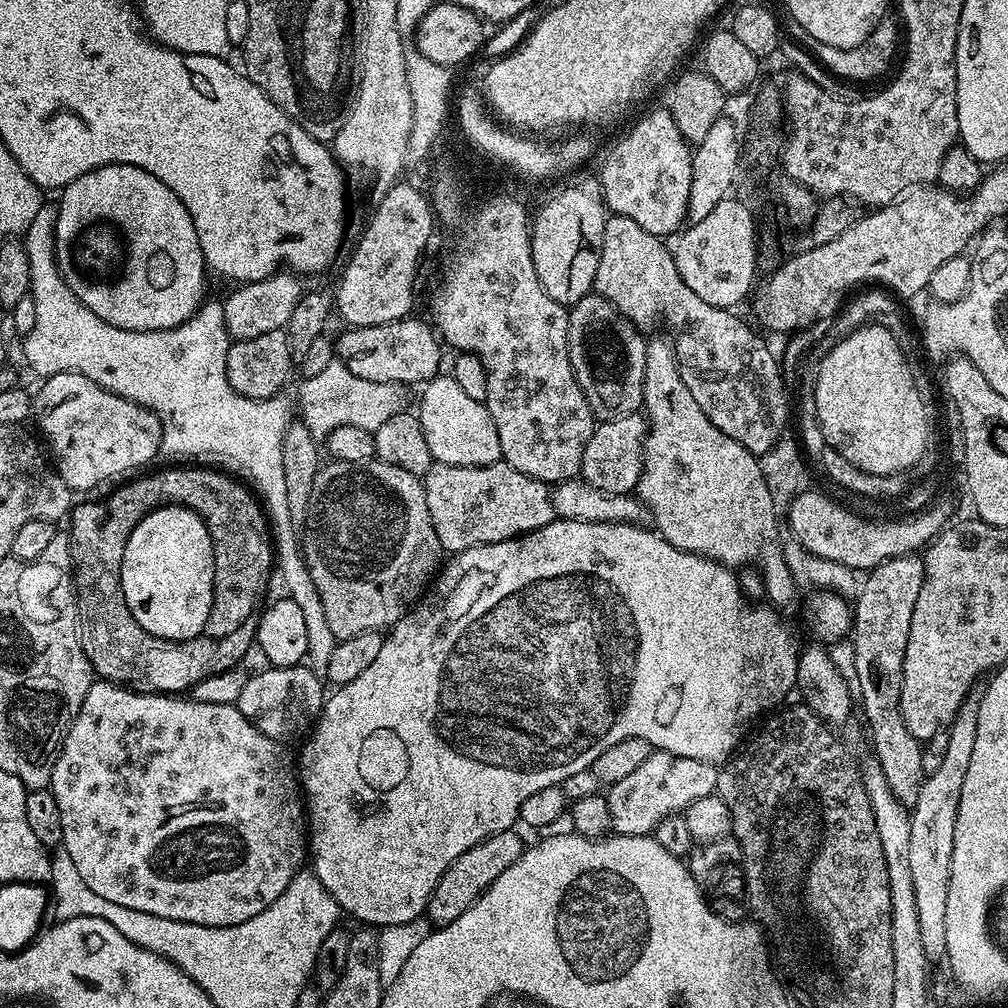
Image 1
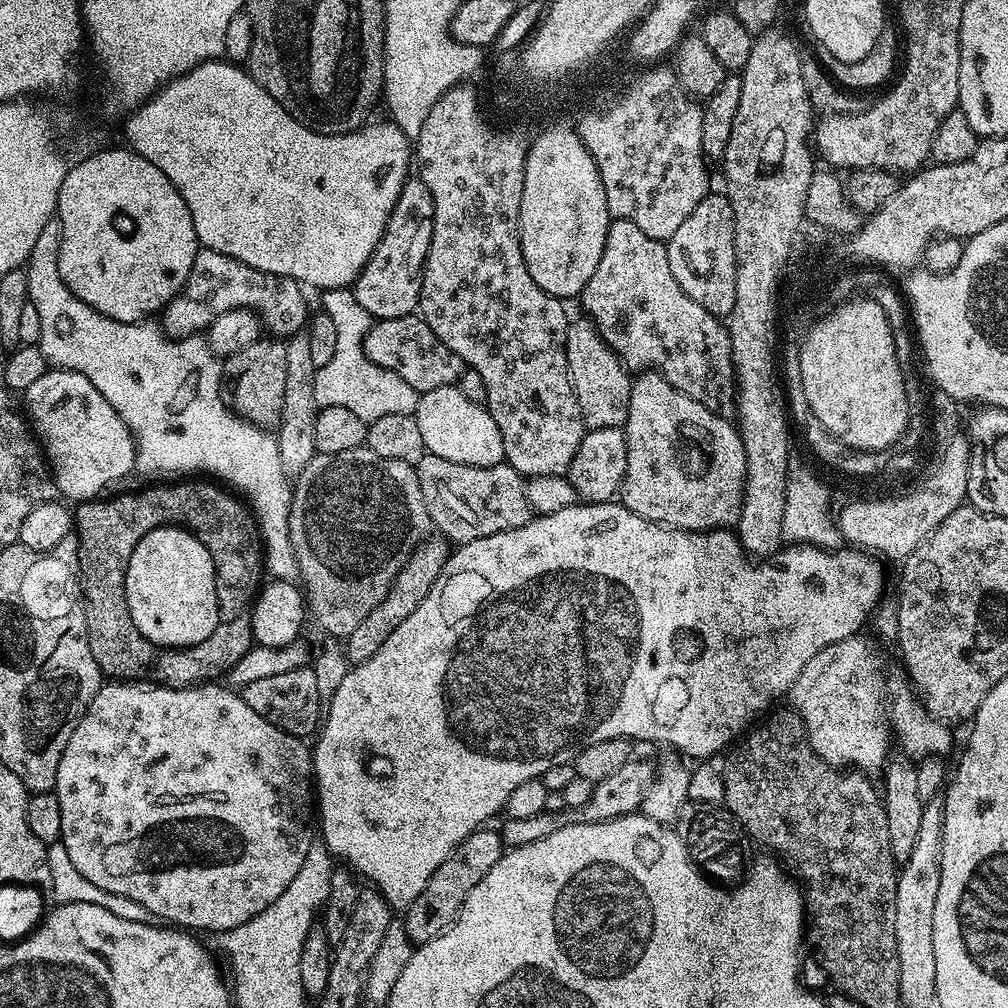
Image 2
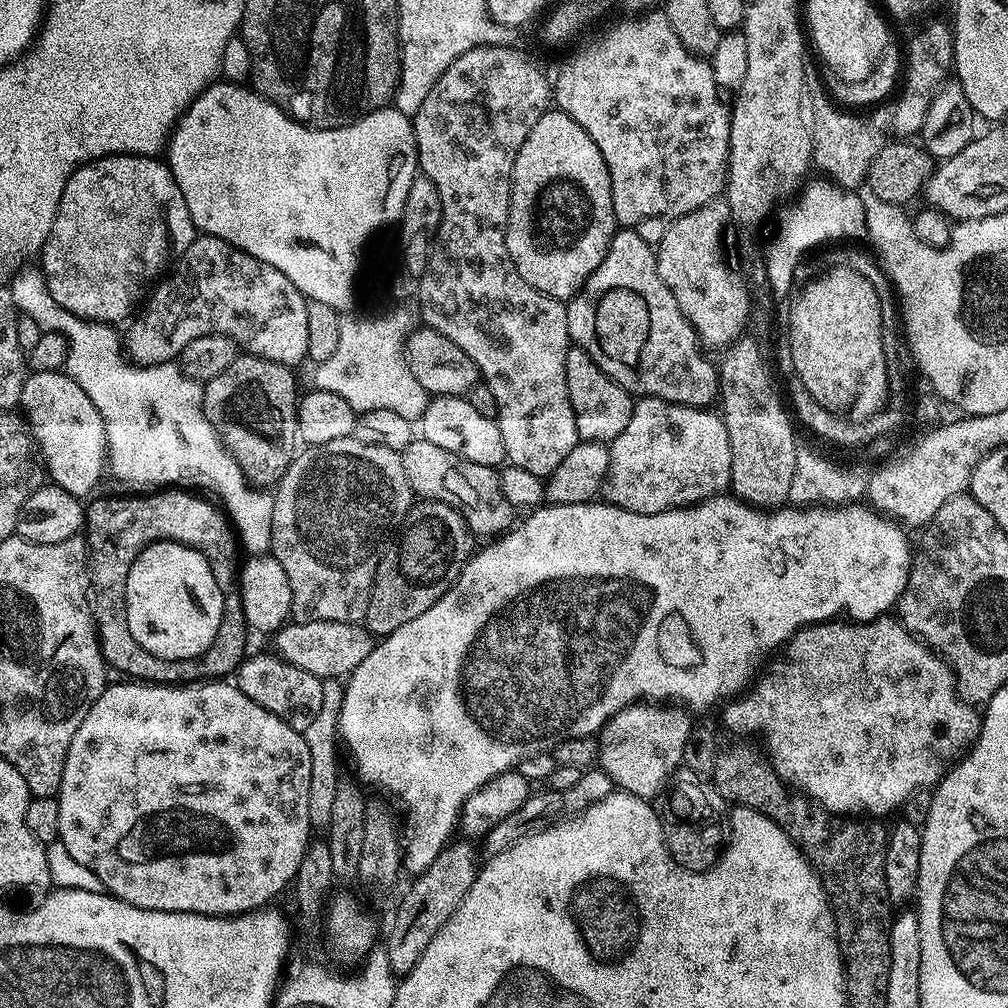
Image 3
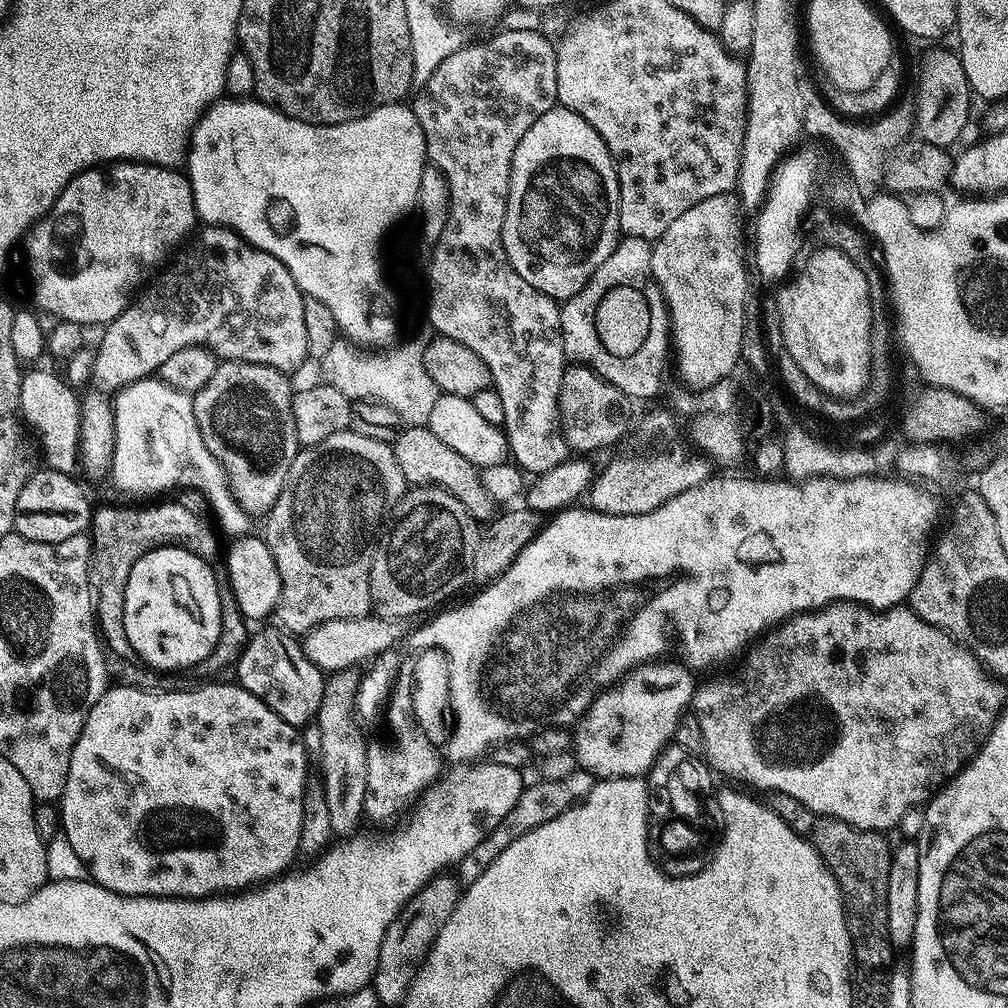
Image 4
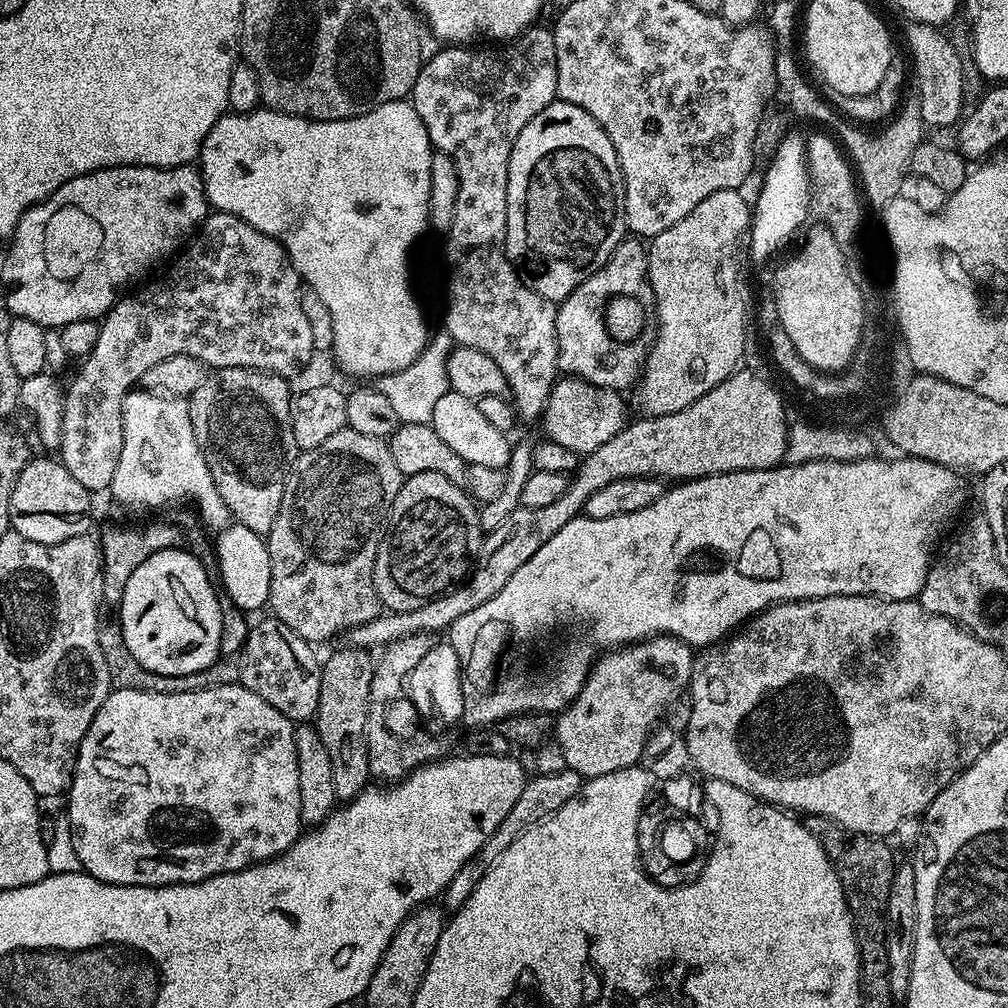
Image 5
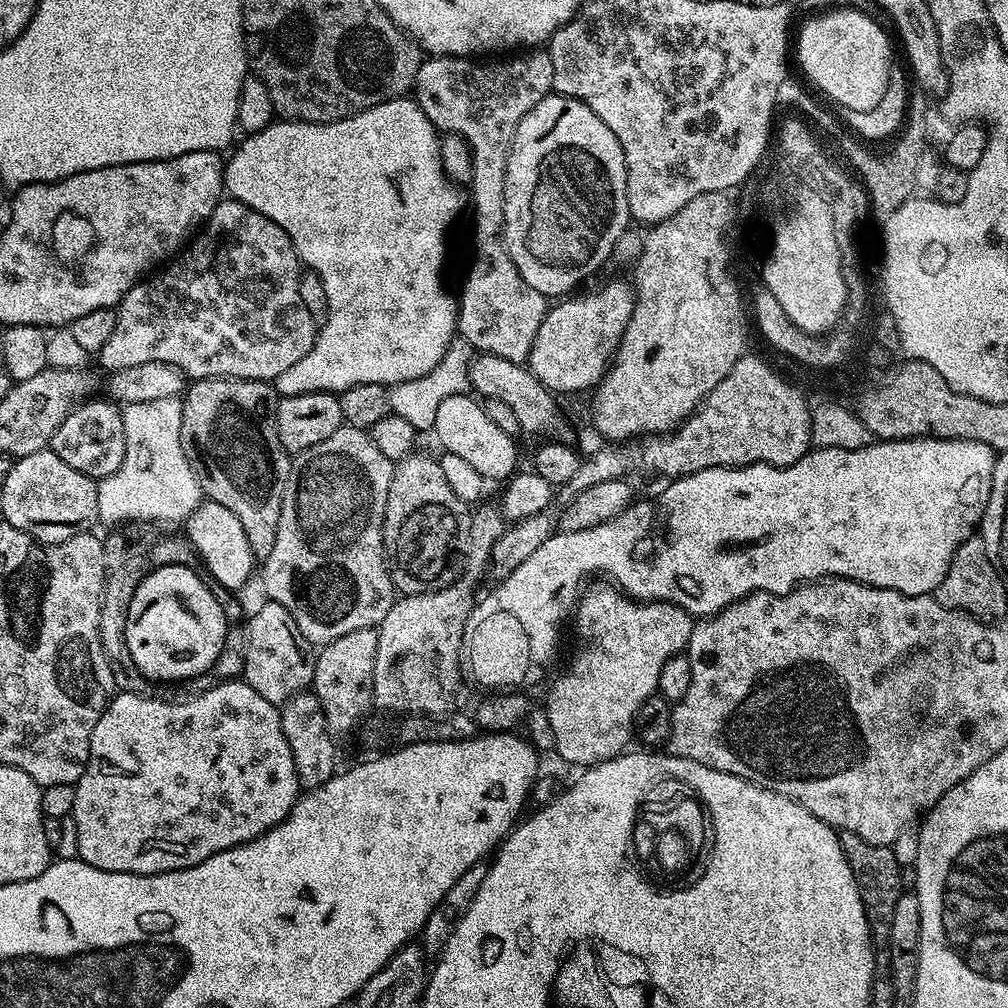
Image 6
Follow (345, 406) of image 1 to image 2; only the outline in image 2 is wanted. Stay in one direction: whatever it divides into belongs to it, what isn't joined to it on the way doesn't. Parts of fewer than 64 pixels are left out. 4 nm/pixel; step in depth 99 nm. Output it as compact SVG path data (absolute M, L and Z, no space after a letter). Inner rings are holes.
M351 287L325 288L319 296L319 307L328 312L334 326L338 326L338 350L334 350L334 358L330 358L326 366L316 369L314 395L319 407L346 406L365 422L382 418L382 414L413 415L420 393L410 386L410 382L402 382L398 374L370 362L364 352L364 335L372 329L374 317L358 306L355 291Z

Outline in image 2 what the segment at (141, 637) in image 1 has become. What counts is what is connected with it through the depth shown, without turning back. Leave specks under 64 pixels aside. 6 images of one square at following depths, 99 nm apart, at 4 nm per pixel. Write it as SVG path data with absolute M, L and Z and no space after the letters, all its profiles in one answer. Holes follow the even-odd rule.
M248 614L229 621L221 620L210 638L185 648L164 648L150 642L150 638L142 635L132 622L128 624L128 672L116 672L111 679L116 682L147 682L166 688L190 688L201 682L216 682L227 677L230 669L238 666L242 654L253 646L252 617Z

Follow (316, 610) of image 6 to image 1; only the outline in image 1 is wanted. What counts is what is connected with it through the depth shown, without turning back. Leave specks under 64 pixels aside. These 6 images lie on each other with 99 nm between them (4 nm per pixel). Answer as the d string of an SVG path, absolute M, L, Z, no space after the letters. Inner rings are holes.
M375 458L362 464L334 459L327 463L319 465L310 491L308 517L302 529L302 555L310 578L314 578L318 598L322 598L326 622L337 641L342 641L397 624L433 583L442 564L442 549L426 506L421 477Z

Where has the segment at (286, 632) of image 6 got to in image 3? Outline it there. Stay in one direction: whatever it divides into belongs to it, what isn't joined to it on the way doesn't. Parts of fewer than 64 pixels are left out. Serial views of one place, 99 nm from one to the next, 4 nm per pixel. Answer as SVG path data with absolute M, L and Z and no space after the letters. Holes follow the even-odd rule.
M274 654L249 655L235 673L234 683L242 690L242 694L246 694L246 698L258 702L262 710L270 710L270 714L282 718L282 722L286 722L299 732L304 733L306 726L314 722L314 717L318 715L318 710L322 706L321 677L306 670L298 670L298 666L290 666Z

